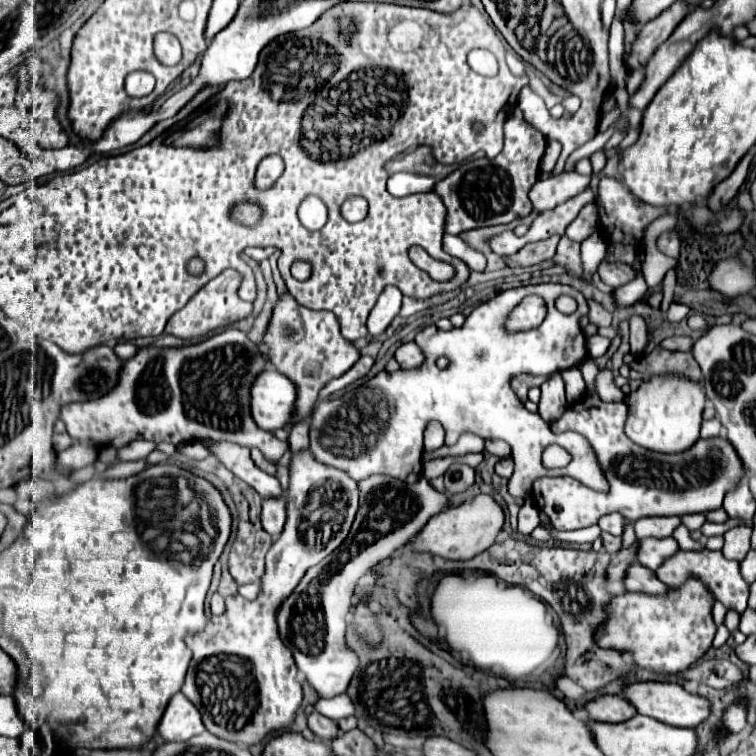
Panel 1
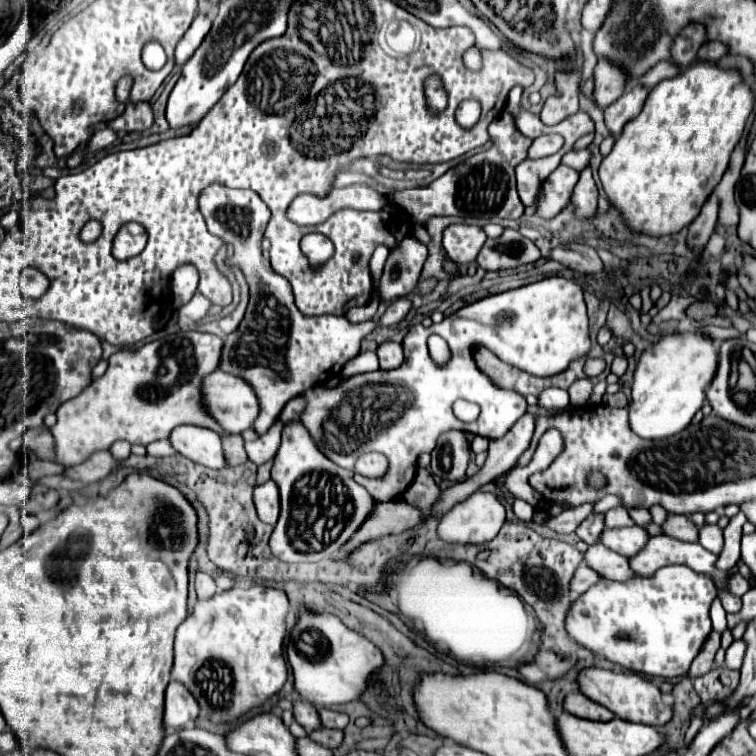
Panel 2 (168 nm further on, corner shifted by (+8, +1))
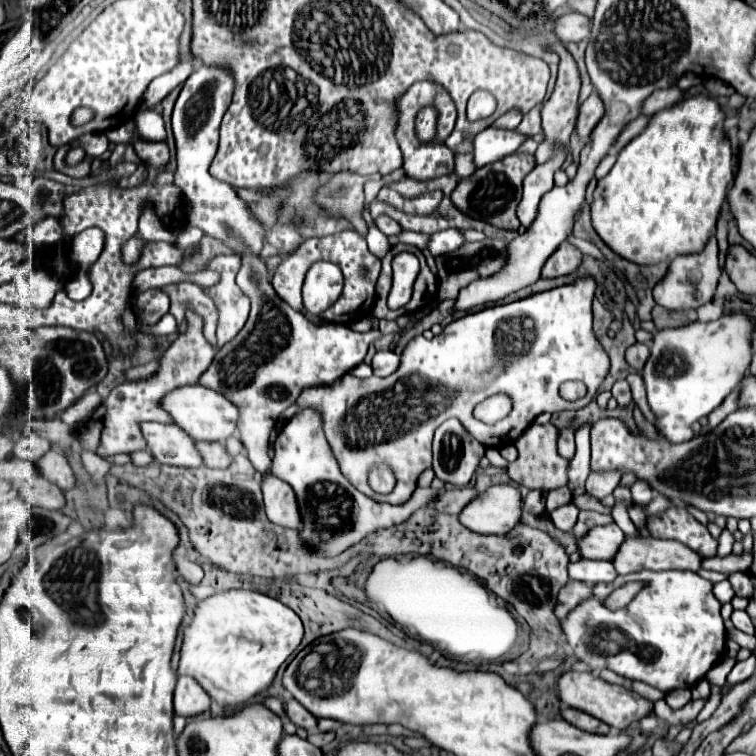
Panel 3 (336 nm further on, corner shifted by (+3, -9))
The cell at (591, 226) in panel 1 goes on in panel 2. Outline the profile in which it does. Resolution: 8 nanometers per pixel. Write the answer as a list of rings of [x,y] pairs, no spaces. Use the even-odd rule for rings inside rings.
[[[590,166],[584,168],[580,172],[580,180],[574,188],[574,200],[572,204],[576,206],[576,214],[578,218],[588,218],[596,212],[596,184],[594,184],[594,178],[592,178],[592,172],[590,172]]]

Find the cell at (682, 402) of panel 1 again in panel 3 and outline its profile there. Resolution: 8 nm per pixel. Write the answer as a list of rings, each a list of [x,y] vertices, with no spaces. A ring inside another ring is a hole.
[[[745,314],[721,316],[713,322],[693,322],[683,328],[659,330],[643,368],[647,402],[655,414],[659,436],[667,442],[693,438],[691,424],[709,416],[739,384],[751,362],[753,324]]]

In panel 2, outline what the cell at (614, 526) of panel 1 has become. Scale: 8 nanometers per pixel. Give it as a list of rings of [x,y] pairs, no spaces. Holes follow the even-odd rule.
[[[618,506],[606,512],[606,526],[608,528],[618,528],[618,526],[634,526],[634,520],[630,520],[626,508]]]

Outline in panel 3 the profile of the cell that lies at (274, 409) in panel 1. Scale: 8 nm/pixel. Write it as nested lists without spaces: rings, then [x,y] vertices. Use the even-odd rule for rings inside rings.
[[[201,384],[173,390],[171,394],[167,394],[167,398],[163,398],[163,408],[175,418],[175,424],[187,430],[187,434],[191,434],[191,438],[195,440],[225,442],[229,436],[237,432],[239,408],[229,398],[225,398],[221,392],[205,388]]]

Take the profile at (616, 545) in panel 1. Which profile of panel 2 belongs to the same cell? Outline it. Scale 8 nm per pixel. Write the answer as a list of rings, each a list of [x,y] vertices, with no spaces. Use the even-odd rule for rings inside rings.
[[[590,514],[586,520],[580,522],[580,526],[576,528],[576,534],[586,544],[596,544],[602,534],[602,528],[604,528],[604,514]]]

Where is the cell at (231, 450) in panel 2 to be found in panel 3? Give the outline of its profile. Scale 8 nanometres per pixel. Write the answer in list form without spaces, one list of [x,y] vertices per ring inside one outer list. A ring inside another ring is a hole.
[[[197,442],[197,446],[199,446],[199,452],[203,454],[205,466],[221,468],[221,470],[231,466],[231,456],[229,456],[225,444],[221,444],[221,442]]]

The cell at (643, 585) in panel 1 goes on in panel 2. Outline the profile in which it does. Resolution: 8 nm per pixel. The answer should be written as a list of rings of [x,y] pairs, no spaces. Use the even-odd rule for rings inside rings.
[[[592,544],[584,552],[584,562],[592,570],[596,570],[602,578],[608,578],[608,580],[620,580],[622,582],[622,580],[628,580],[630,576],[634,576],[634,572],[630,570],[628,558],[620,556],[618,552],[608,550],[602,544]]]

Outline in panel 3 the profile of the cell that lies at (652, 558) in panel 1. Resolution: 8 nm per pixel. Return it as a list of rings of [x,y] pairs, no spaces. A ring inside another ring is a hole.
[[[607,524],[607,526],[597,526],[591,530],[591,534],[583,536],[577,540],[579,552],[583,558],[593,558],[593,560],[611,560],[619,552],[619,546],[625,542],[625,534],[619,530],[619,526]]]

